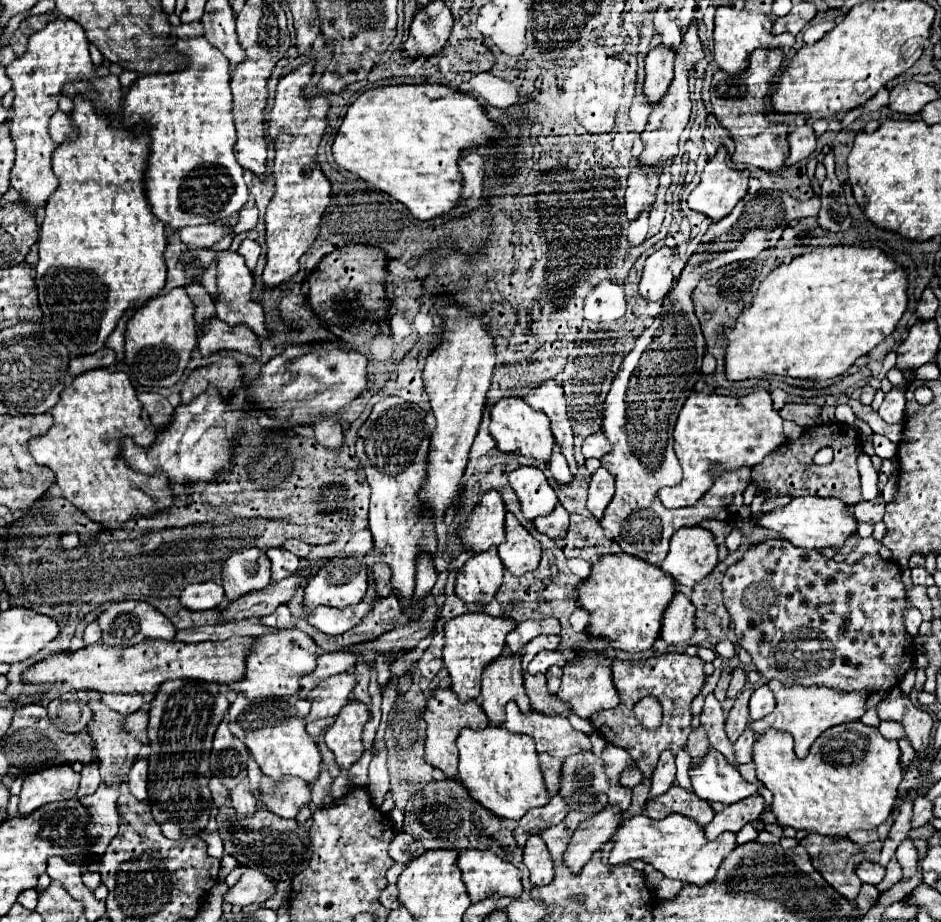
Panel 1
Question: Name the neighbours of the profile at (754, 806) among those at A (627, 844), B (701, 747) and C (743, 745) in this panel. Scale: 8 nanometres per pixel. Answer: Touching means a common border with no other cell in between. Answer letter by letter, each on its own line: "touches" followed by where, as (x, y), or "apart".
A: touches (718, 836)
B: apart
C: apart

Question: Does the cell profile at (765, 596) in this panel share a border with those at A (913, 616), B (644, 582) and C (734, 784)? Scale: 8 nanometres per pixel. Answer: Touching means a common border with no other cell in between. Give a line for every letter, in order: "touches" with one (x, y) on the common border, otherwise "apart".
A: touches (903, 622)
B: apart
C: apart

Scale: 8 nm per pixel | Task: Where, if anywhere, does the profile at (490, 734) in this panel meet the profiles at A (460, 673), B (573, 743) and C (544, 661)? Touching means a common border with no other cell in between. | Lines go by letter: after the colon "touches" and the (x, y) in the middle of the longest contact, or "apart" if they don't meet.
A: apart
B: touches (523, 734)
C: apart

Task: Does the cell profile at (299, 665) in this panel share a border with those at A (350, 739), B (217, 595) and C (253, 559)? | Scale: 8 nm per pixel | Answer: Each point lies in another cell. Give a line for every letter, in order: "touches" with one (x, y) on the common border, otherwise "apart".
A: apart
B: apart
C: apart

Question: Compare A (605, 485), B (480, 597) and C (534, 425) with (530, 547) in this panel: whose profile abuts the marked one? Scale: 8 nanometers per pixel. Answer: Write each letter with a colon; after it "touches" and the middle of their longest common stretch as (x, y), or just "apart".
A: apart
B: touches (501, 558)
C: apart

